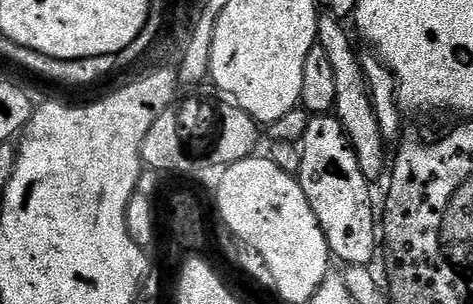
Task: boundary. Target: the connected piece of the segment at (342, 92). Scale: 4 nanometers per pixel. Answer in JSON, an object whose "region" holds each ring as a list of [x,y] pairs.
{"region":[[[322,16],[318,19],[318,41],[316,45],[324,48],[328,60],[332,64],[332,80],[336,84],[336,104],[333,113],[342,122],[346,129],[346,139],[350,147],[356,152],[356,160],[360,164],[360,172],[368,180],[375,180],[387,173],[388,154],[384,146],[384,135],[378,124],[378,117],[374,112],[374,102],[370,99],[369,86],[366,83],[366,74],[362,71],[359,54],[354,52],[350,43],[350,34],[345,30],[343,23],[333,16]]]}

